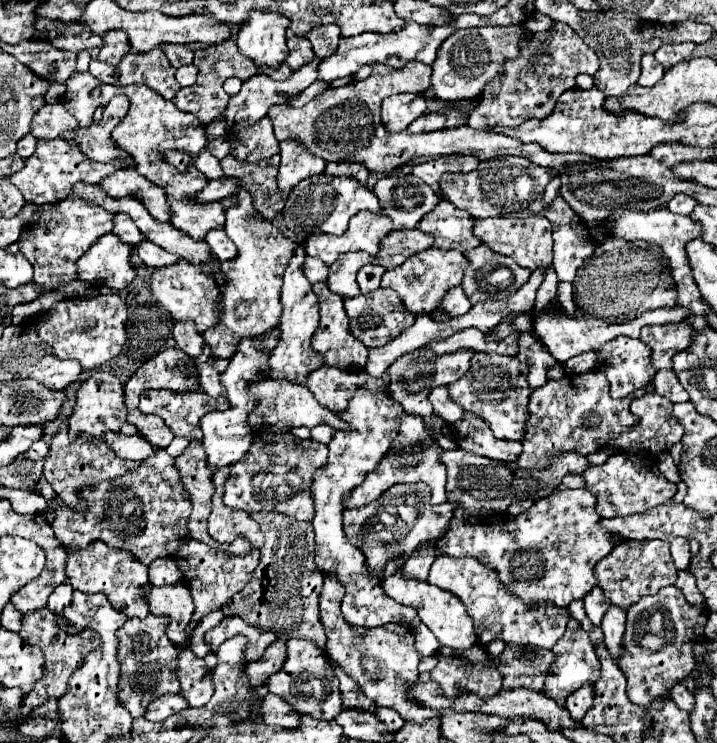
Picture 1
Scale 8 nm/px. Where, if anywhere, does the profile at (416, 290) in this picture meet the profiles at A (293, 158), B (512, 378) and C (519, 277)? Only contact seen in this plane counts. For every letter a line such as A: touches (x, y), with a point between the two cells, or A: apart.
A: apart
B: apart
C: touches (464, 268)

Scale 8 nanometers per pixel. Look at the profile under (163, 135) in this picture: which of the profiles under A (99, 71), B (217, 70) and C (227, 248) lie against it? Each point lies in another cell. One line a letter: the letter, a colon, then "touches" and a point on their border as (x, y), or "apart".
A: touches (148, 87)
B: touches (188, 112)
C: touches (213, 229)

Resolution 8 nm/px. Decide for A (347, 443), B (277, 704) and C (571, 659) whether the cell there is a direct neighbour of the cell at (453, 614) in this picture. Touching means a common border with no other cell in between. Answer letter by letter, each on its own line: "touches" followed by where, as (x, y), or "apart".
A: touches (389, 595)
B: apart
C: apart

